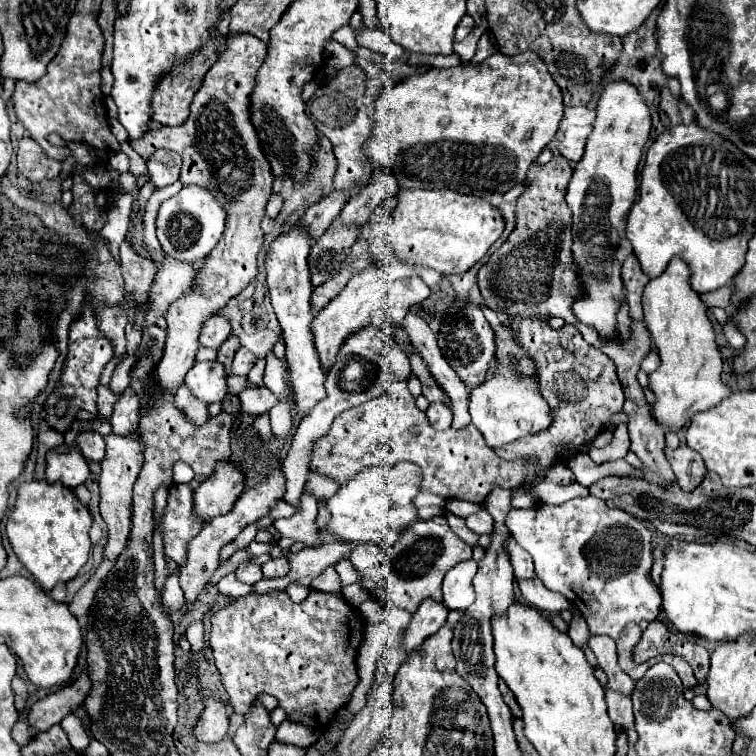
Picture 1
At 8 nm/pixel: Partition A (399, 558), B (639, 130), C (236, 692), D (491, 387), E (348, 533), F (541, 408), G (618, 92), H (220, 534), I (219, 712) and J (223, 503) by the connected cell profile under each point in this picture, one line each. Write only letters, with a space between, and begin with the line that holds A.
A
B G
C
D F
E
H
I
J

